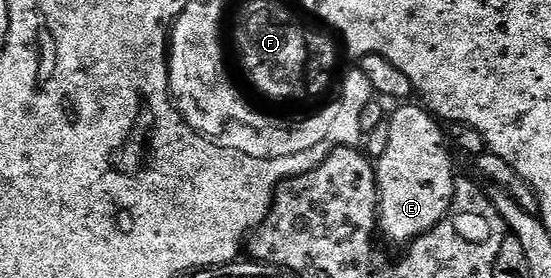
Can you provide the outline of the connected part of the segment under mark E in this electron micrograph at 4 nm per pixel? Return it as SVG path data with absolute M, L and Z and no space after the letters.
M401 104L397 108L400 110L391 114L390 143L375 162L376 187L380 191L378 229L400 247L430 232L448 214L458 176L457 170L452 170L453 154L441 122L423 104L412 104Z

